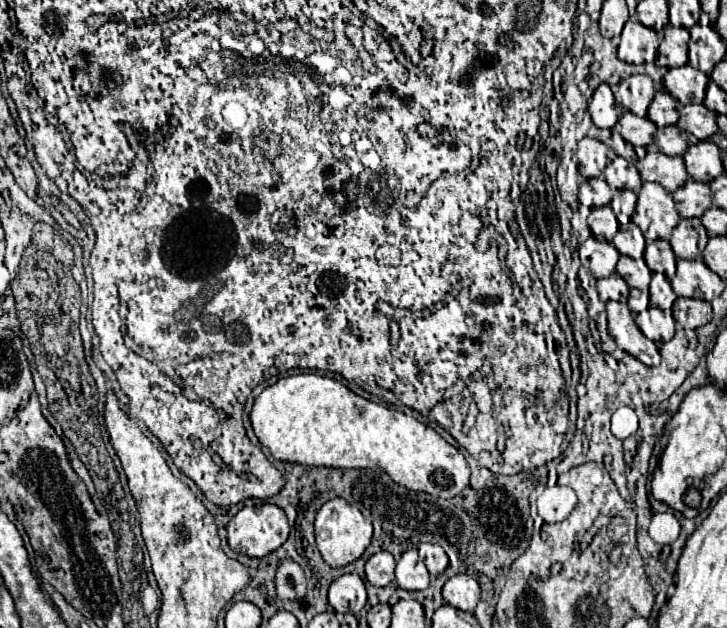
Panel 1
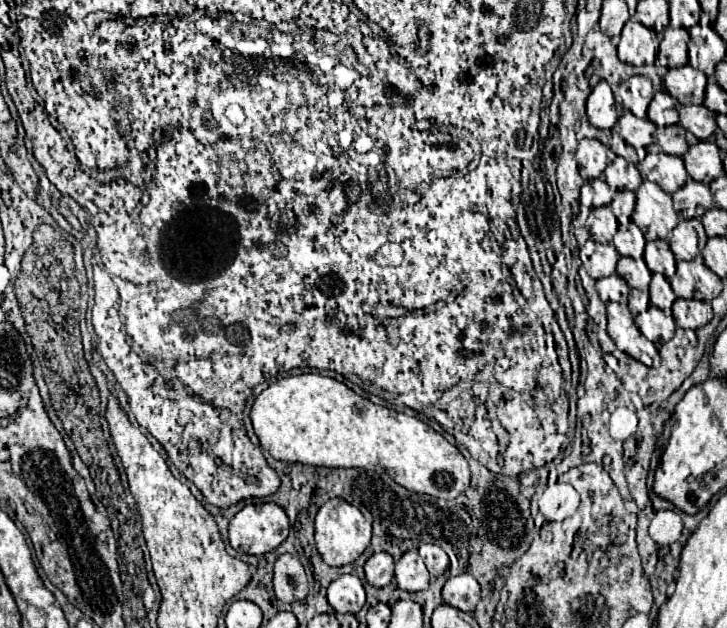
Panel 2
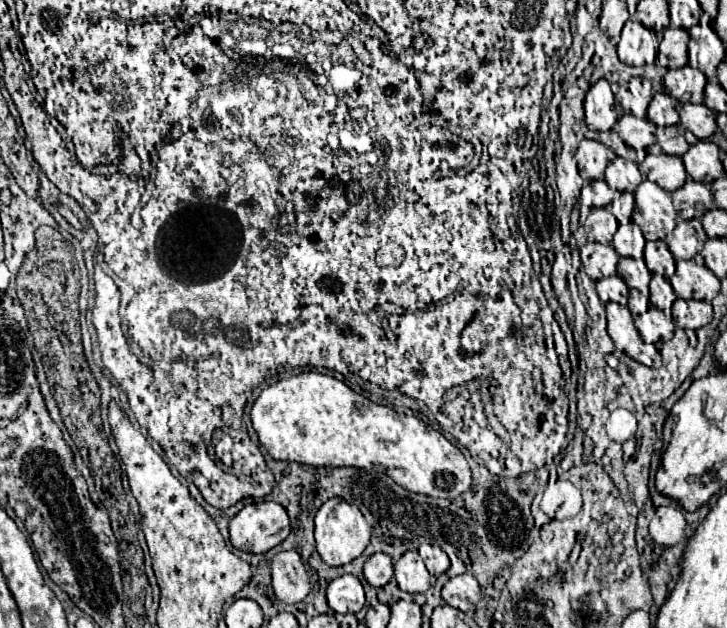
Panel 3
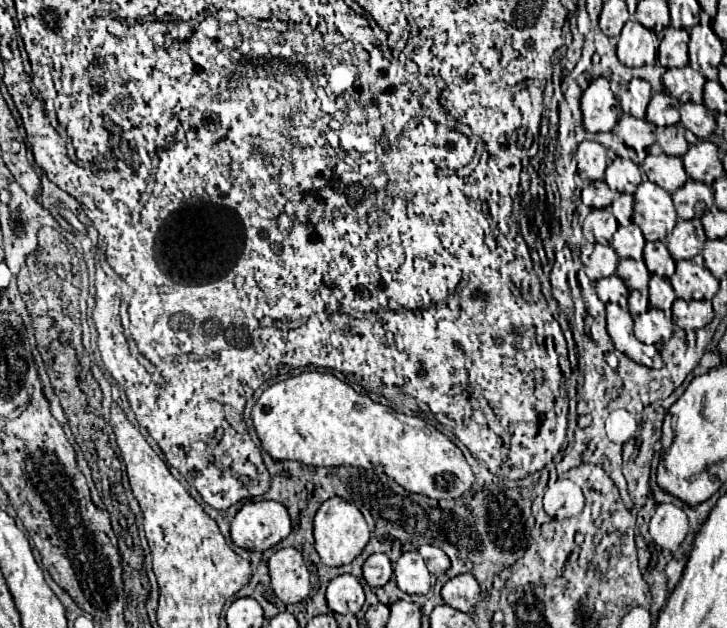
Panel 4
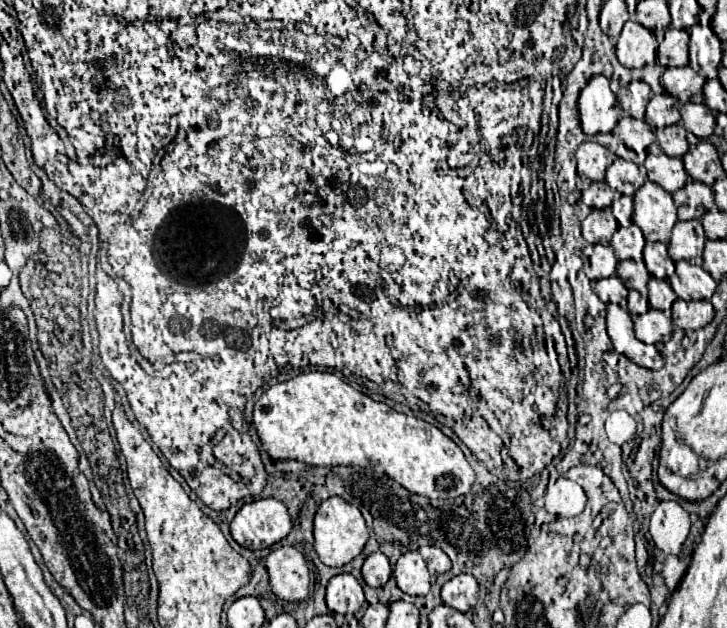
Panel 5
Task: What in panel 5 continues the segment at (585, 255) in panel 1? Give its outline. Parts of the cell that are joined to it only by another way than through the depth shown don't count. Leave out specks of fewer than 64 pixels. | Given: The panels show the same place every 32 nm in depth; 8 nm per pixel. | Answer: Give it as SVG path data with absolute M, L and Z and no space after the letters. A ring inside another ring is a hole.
M586 246L582 250L582 260L584 260L584 274L592 282L616 274L618 258L610 246Z

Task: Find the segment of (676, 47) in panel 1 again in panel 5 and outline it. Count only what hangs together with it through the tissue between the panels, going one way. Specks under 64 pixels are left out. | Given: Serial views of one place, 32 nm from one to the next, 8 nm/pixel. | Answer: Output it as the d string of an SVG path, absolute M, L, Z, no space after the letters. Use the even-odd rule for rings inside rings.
M668 28L658 46L658 62L662 66L686 66L689 63L689 34L686 30Z

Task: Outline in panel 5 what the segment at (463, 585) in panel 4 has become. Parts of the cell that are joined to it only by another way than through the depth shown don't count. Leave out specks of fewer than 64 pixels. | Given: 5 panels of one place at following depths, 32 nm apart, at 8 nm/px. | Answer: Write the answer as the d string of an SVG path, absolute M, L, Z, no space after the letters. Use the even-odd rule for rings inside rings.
M458 574L442 586L444 604L458 612L470 612L478 602L478 582L472 574Z

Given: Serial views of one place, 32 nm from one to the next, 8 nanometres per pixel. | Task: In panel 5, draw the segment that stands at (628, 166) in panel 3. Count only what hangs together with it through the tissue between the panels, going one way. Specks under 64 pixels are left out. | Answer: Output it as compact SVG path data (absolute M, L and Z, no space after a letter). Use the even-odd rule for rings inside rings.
M616 158L614 164L608 168L606 184L626 196L634 196L636 190L646 182L646 174L640 166L634 162L626 162L622 158Z

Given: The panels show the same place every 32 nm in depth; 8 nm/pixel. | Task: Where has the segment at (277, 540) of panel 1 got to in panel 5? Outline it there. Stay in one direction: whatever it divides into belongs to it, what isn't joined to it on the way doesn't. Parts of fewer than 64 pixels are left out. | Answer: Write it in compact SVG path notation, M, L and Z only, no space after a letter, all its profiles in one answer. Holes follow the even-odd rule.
M260 498L244 504L232 524L232 538L250 550L264 550L286 538L292 530L292 520L284 502Z

